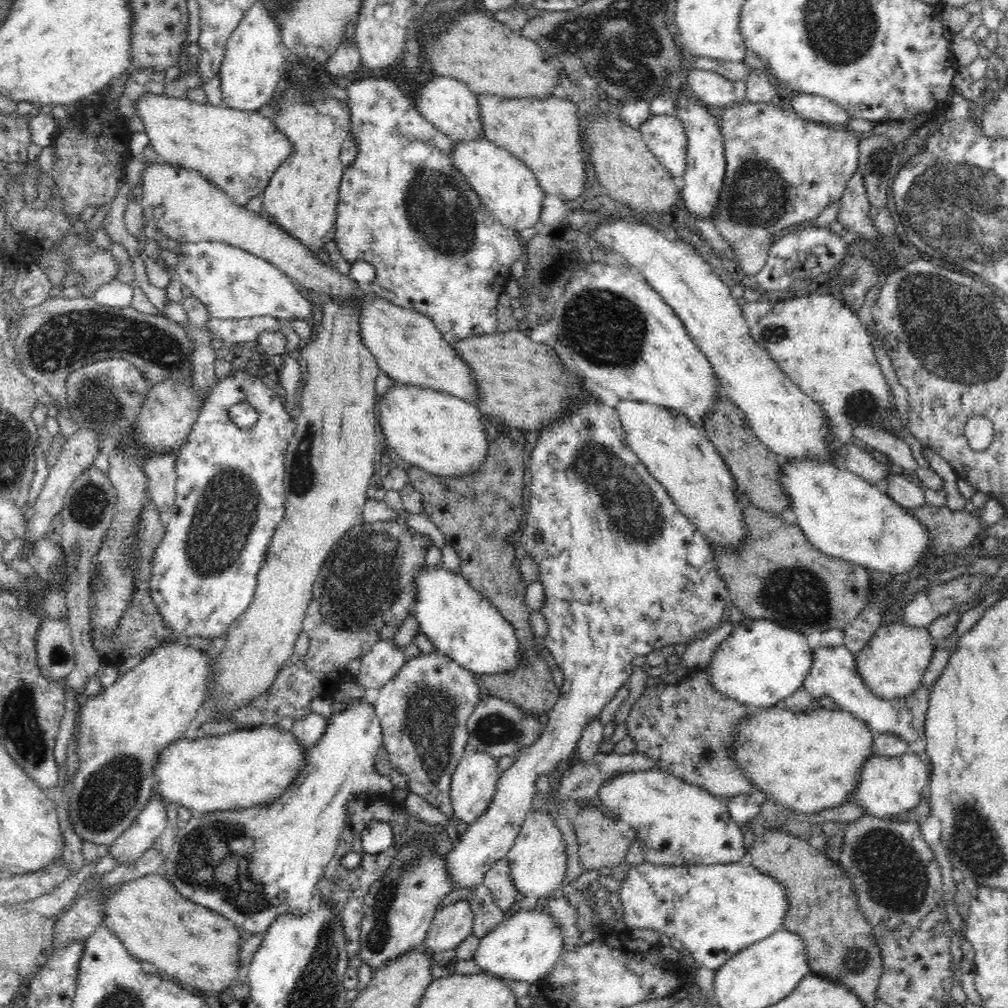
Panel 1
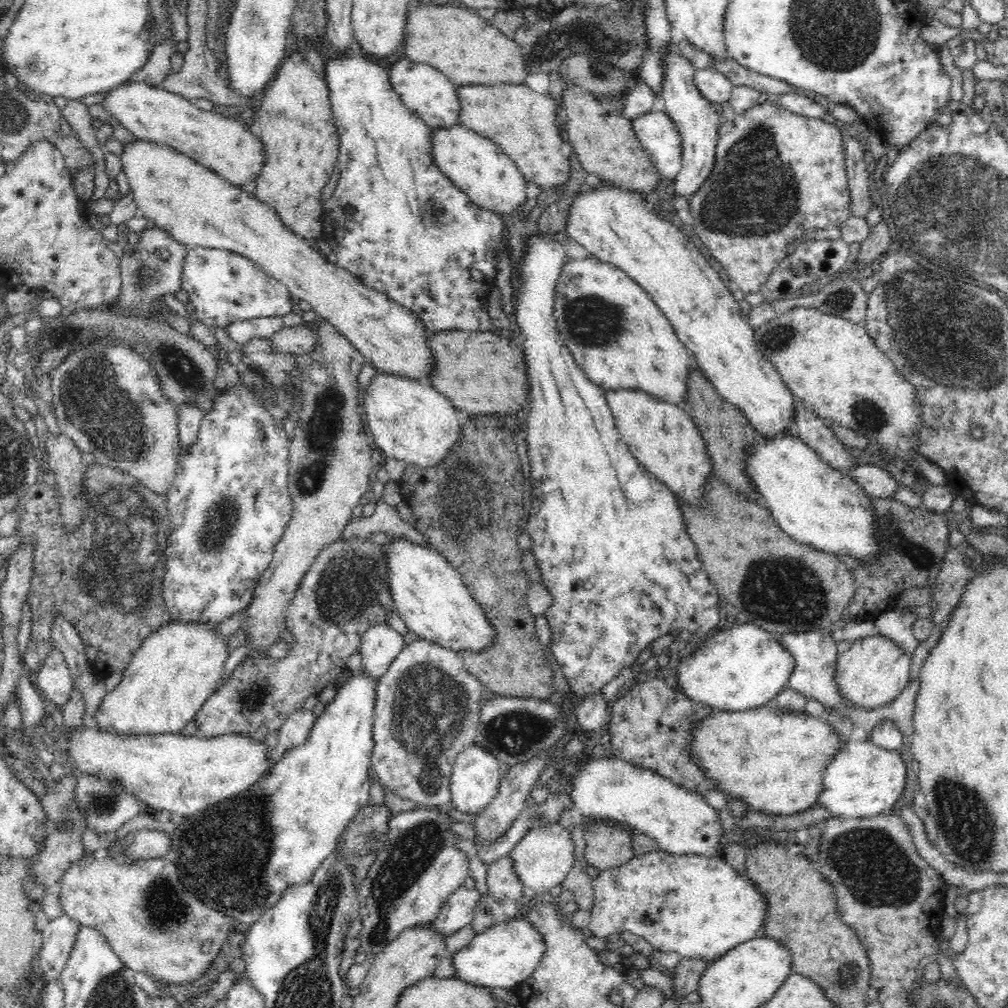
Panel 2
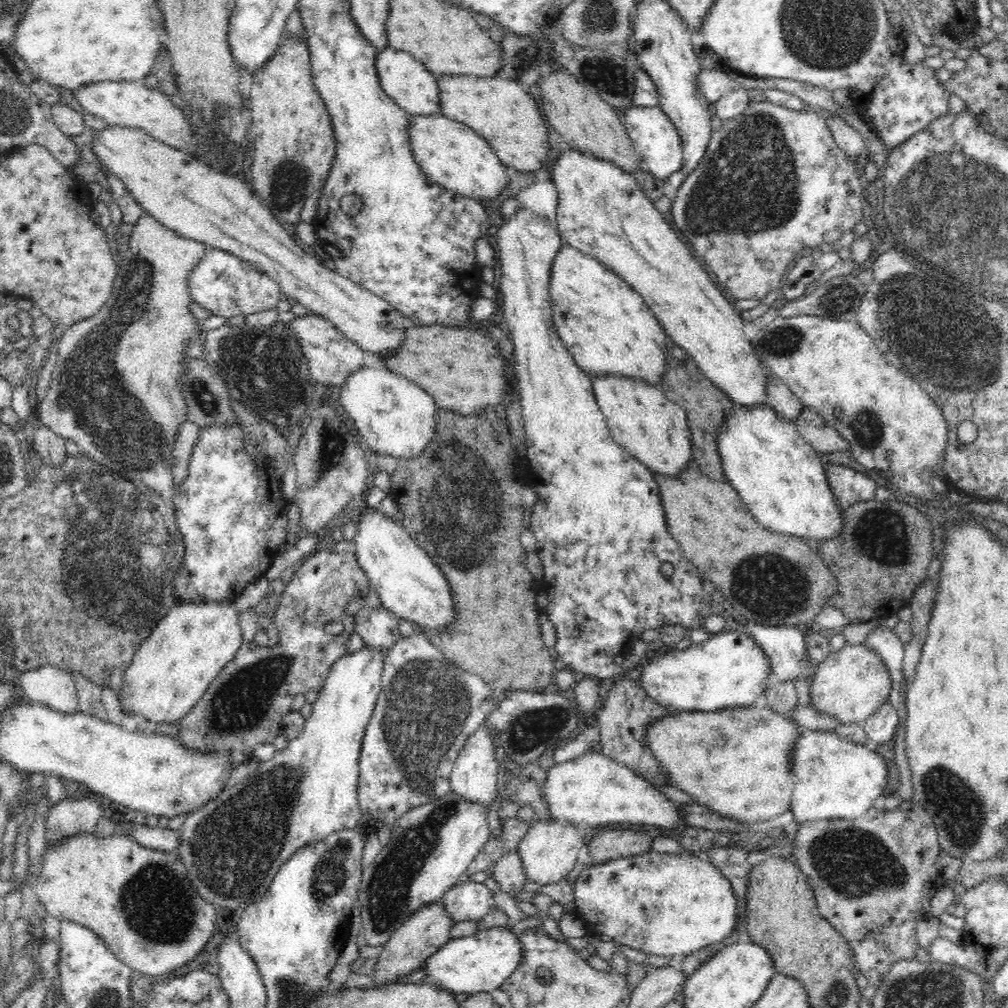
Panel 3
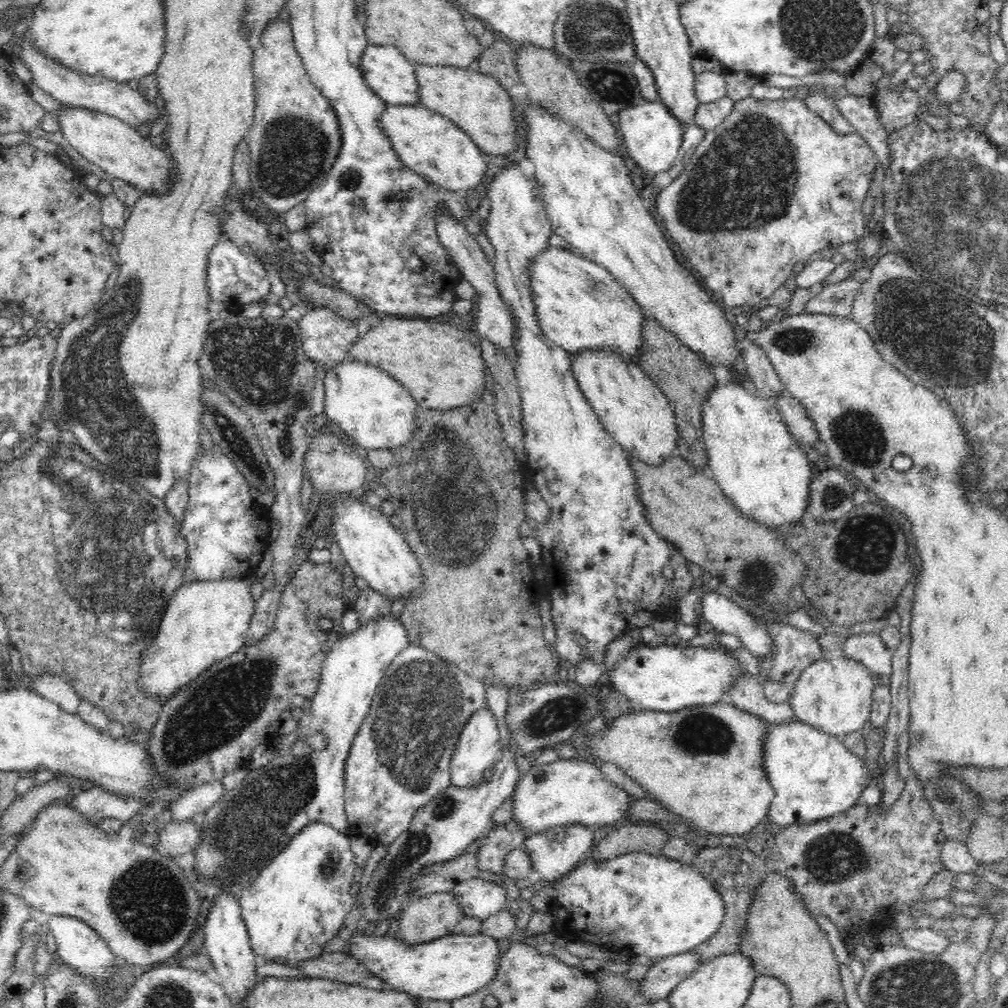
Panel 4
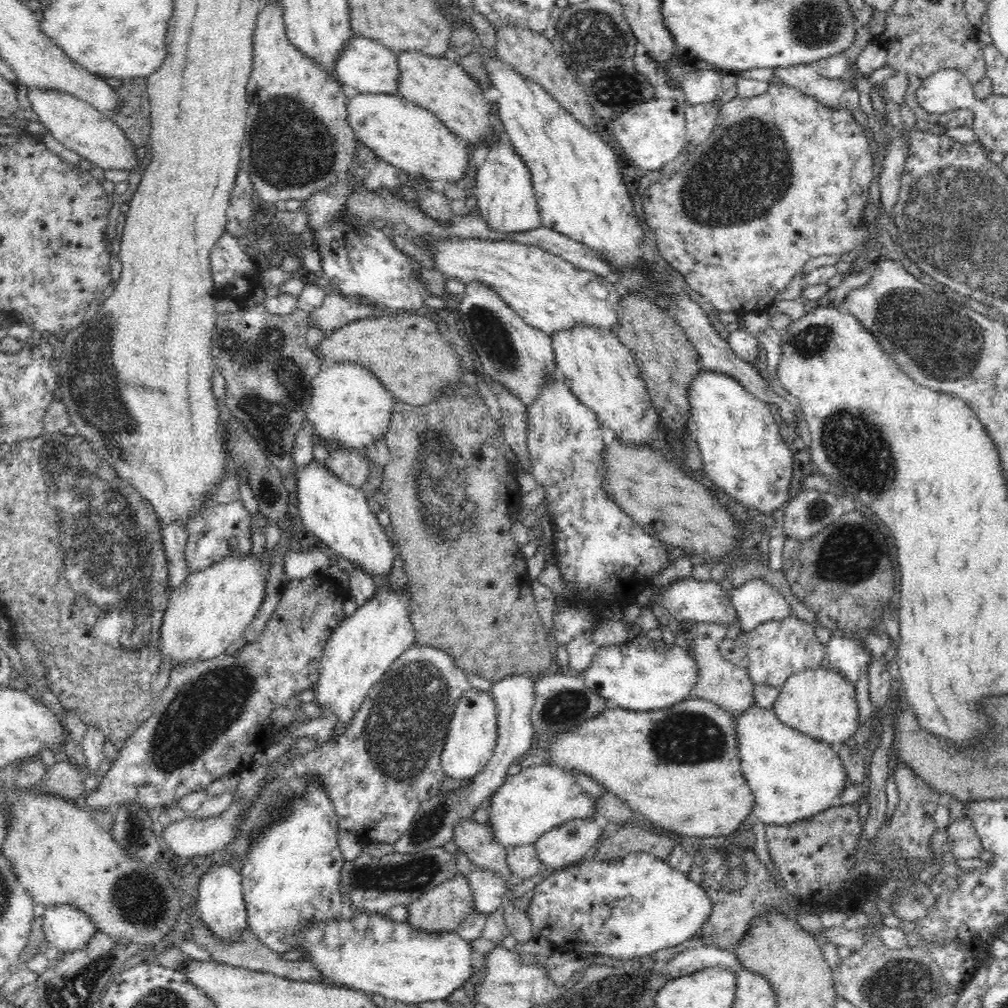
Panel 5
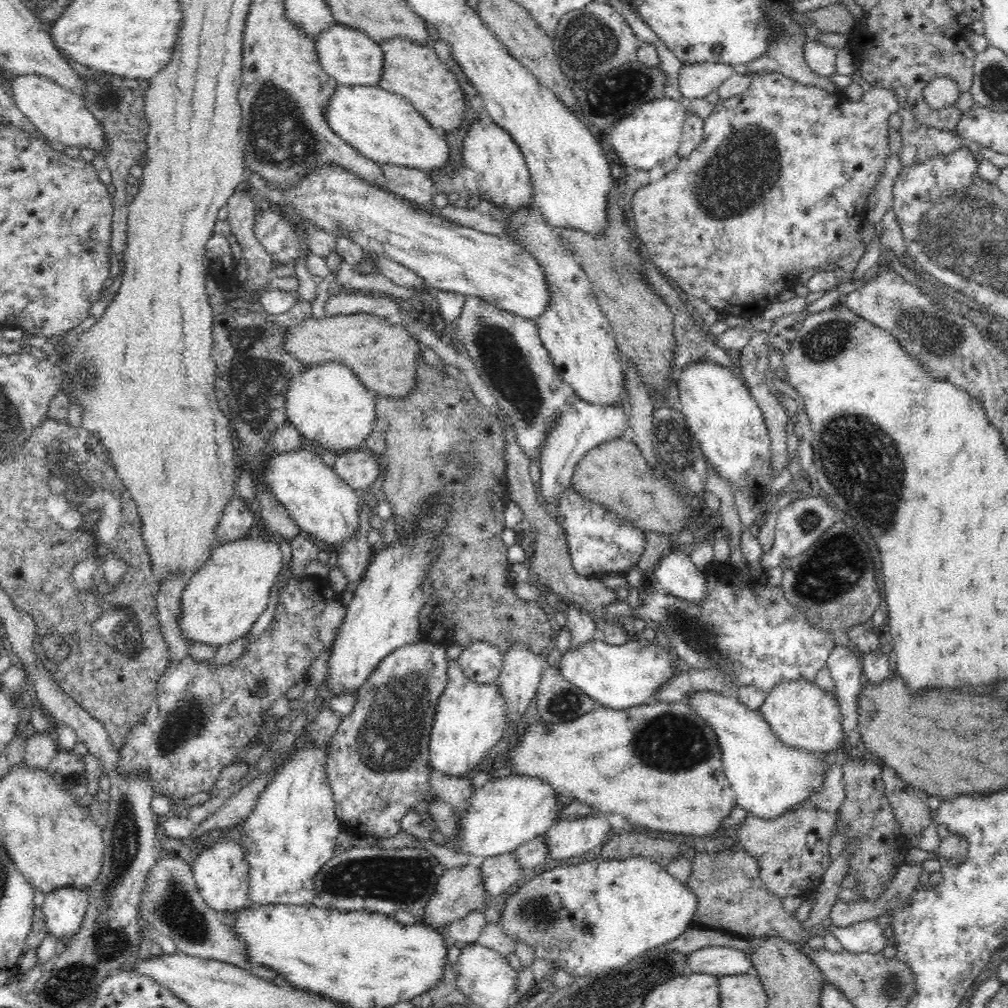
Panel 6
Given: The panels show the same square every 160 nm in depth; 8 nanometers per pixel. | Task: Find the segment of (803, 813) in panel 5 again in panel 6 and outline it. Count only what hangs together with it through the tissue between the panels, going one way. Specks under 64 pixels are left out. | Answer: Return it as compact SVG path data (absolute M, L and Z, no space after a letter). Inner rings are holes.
M692 691L684 700L696 711L696 714L713 728L718 746L721 748L722 768L728 783L734 789L738 807L758 818L772 820L786 812L802 807L802 804L814 792L822 790L824 771L828 766L823 759L824 754L810 750L798 750L786 746L770 728L758 710L750 710L737 698L726 697L716 691Z

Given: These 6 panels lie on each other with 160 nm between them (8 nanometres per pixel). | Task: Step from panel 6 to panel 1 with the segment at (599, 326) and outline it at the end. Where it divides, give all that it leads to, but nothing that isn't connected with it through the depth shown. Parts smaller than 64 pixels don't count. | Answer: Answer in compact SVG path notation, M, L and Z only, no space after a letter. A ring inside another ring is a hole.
M620 399L615 409L625 430L628 447L638 455L648 472L662 483L690 523L706 537L708 544L726 551L737 551L745 539L745 520L737 498L737 482L724 462L723 456L704 436L700 426L692 424L686 415L678 411L640 401Z

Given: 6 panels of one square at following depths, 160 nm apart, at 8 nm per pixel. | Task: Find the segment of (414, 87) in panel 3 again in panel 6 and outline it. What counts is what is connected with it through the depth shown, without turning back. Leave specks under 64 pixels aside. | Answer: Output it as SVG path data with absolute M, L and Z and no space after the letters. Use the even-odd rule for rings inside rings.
M334 23L315 40L315 54L318 55L320 66L340 85L379 84L384 66L384 53L379 43L363 34L362 31L350 26Z

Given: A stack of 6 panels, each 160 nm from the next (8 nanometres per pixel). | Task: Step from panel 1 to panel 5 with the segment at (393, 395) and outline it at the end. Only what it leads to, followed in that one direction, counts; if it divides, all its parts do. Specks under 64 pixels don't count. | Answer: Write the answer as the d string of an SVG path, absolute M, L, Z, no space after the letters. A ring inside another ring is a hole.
M354 362L328 363L312 382L312 396L306 407L305 420L313 426L315 438L322 443L336 442L340 449L362 451L378 440L384 441L384 434L390 426L391 412L396 398L385 389L374 374Z

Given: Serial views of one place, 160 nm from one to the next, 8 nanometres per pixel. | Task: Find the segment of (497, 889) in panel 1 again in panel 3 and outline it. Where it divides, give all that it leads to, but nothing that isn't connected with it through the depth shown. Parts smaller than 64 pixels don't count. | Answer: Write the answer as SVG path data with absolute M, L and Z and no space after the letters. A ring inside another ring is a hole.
M518 849L506 852L506 854L492 866L492 869L493 872L489 872L489 874L493 876L499 884L501 890L513 896L523 890L522 886L527 882L527 878Z

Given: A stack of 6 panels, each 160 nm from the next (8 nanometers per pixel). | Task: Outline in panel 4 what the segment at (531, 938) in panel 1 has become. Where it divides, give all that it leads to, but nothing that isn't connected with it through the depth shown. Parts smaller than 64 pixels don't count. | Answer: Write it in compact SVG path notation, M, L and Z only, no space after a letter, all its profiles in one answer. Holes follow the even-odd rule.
M370 927L360 934L352 934L348 952L363 964L367 971L385 984L385 988L401 990L416 998L425 1000L452 1001L469 994L474 994L484 986L488 986L497 975L499 967L498 943L496 938L479 933L478 935L451 934L436 940L406 945L400 937L389 935L384 928Z

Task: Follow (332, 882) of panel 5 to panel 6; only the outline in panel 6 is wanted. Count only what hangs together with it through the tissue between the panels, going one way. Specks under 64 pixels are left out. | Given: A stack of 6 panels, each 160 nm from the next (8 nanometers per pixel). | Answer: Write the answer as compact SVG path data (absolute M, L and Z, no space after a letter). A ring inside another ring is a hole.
M299 738L293 745L294 748L287 753L285 761L277 768L274 780L264 788L252 814L241 827L240 844L250 866L250 905L320 904L314 878L322 866L334 858L336 838L342 831L342 823L335 812L334 794L324 769L328 758L327 746L300 741Z

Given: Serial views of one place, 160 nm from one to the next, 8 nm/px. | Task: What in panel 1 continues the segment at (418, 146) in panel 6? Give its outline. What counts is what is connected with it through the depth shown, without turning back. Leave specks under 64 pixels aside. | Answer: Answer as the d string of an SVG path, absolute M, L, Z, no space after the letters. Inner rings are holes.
M478 137L471 141L453 142L451 157L454 166L464 175L495 221L517 232L534 227L538 222L546 192L535 174L509 150L494 145L485 137Z

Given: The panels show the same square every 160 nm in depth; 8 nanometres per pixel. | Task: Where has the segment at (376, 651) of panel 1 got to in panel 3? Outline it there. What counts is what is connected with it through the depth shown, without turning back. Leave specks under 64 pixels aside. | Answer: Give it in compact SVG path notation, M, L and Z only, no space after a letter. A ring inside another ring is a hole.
M384 605L376 606L376 608L370 606L364 606L355 614L355 630L361 636L362 640L364 640L364 644L366 647L374 647L376 649L380 649L382 651L388 651L394 646L394 643L402 638L400 631L398 631L398 622L399 619L390 612L390 610L386 609Z

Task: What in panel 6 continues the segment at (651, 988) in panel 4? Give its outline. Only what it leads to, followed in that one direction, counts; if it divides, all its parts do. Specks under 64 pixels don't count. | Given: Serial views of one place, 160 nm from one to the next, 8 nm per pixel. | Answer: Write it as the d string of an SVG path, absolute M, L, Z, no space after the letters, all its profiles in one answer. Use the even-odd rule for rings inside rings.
M727 946L700 948L688 954L686 965L692 973L712 974L716 977L753 972L750 954Z

